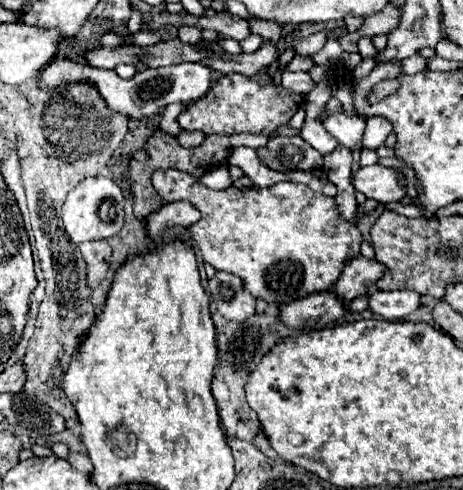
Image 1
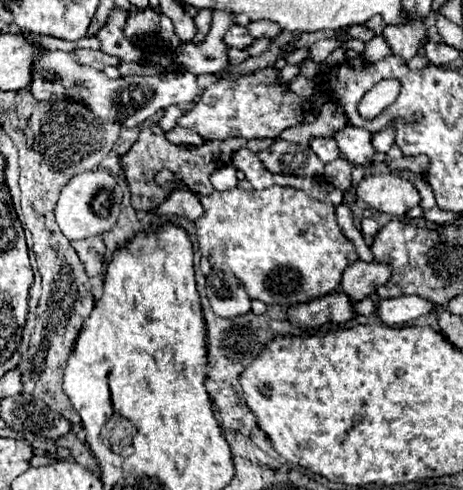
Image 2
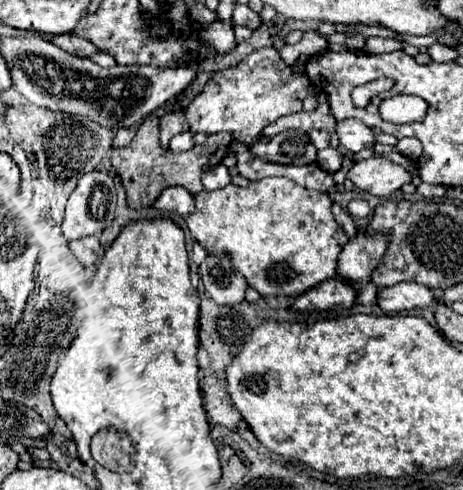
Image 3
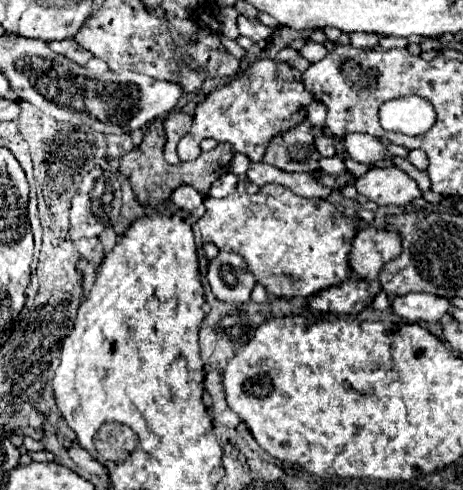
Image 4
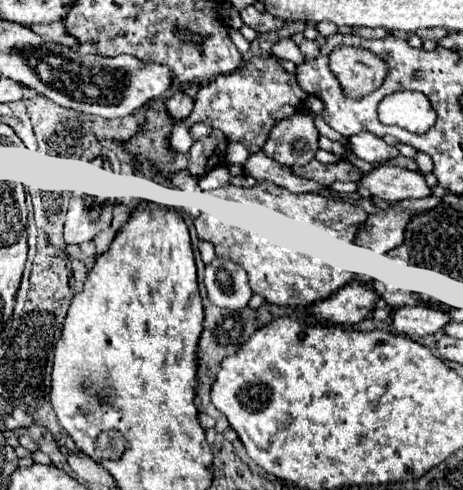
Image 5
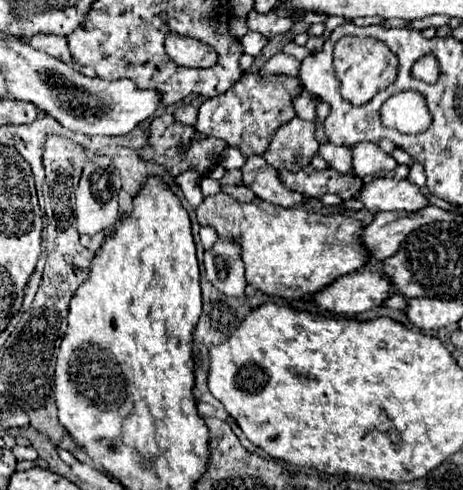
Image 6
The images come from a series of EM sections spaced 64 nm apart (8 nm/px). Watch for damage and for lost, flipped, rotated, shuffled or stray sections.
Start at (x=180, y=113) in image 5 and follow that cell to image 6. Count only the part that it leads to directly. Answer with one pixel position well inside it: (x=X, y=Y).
(x=186, y=114)

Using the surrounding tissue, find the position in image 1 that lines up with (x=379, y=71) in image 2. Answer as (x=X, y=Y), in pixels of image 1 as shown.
(x=381, y=67)

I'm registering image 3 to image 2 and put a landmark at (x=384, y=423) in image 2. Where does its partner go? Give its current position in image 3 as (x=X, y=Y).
(x=376, y=417)

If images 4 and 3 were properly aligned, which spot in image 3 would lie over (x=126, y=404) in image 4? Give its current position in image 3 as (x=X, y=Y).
(x=123, y=411)

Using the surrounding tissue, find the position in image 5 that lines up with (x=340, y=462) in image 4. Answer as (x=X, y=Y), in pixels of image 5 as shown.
(x=335, y=474)

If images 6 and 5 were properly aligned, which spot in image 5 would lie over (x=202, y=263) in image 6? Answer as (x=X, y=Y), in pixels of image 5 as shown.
(x=203, y=271)

